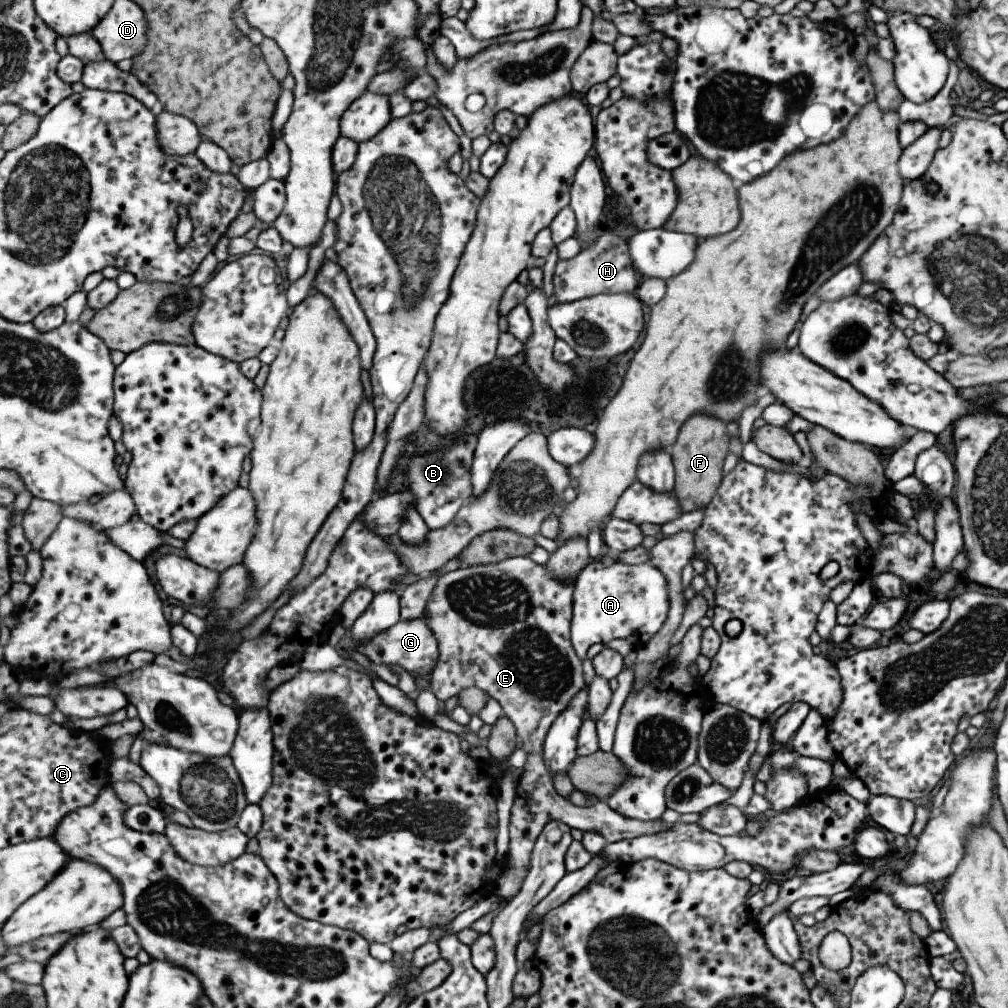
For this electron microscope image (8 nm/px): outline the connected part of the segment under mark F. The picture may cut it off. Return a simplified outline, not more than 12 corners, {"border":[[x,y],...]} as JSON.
{"border":[[695,414],[669,448],[683,513],[709,505],[729,436]]}

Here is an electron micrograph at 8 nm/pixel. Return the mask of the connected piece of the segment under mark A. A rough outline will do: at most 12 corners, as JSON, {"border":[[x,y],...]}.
{"border":[[589,563],[571,640],[585,660],[615,638],[643,647],[668,611],[651,564]]}

